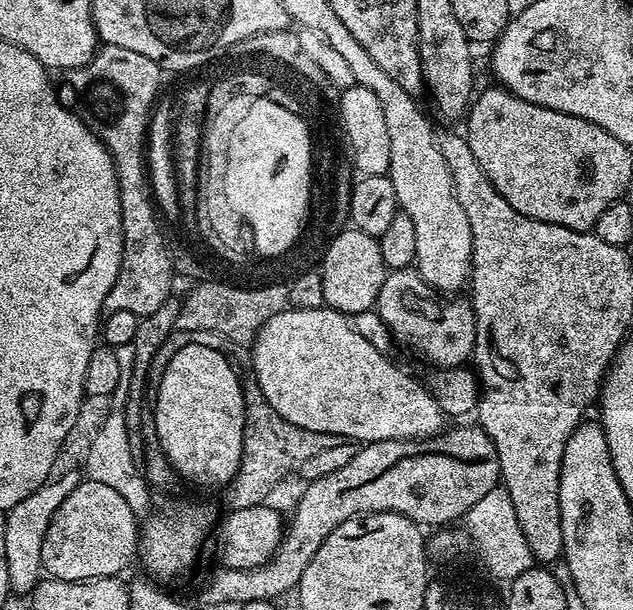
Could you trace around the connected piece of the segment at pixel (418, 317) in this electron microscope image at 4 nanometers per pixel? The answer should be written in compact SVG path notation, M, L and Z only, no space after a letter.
M414 268L392 269L381 283L374 308L381 315L388 334L412 345L427 361L439 369L454 369L472 360L475 351L475 312L470 300L448 299L425 283Z

